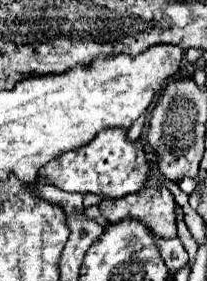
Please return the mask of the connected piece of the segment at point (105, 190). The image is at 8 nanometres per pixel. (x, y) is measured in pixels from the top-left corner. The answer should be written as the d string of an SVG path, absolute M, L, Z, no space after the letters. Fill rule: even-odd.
M106 129L100 131L94 143L80 147L78 151L66 151L54 163L48 163L38 171L50 185L68 191L68 193L96 193L110 199L124 197L130 193L138 193L148 179L150 165L146 161L146 153L140 141L128 141L126 131Z

